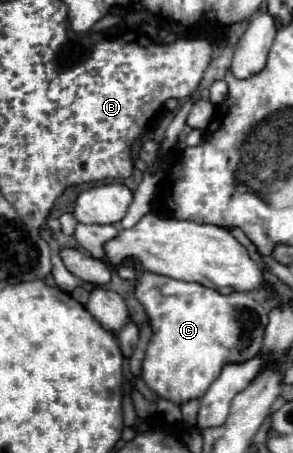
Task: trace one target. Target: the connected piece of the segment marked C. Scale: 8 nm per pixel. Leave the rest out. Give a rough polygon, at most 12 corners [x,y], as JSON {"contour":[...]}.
{"contour":[[140,272],[142,378],[178,406],[262,350],[248,292]]}

